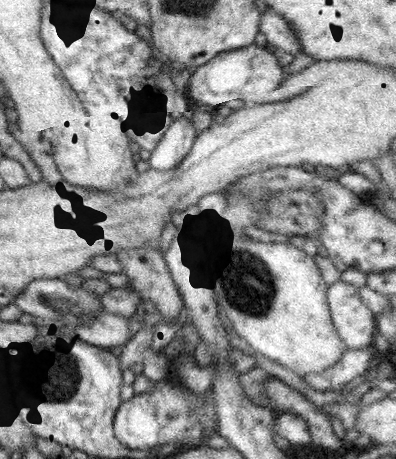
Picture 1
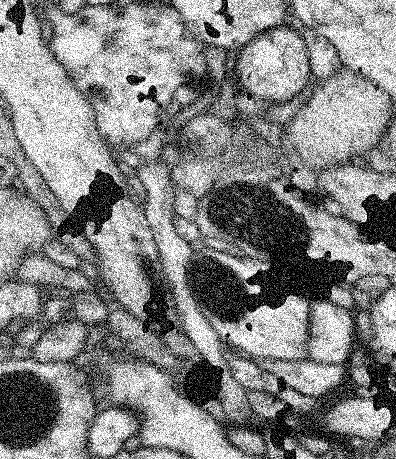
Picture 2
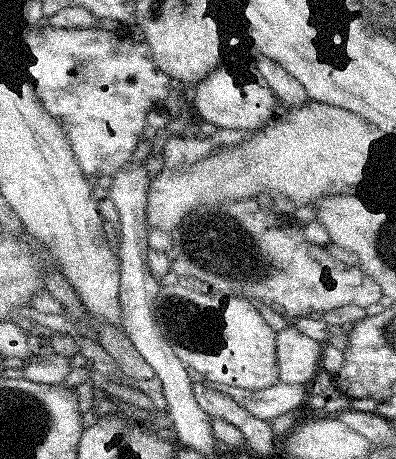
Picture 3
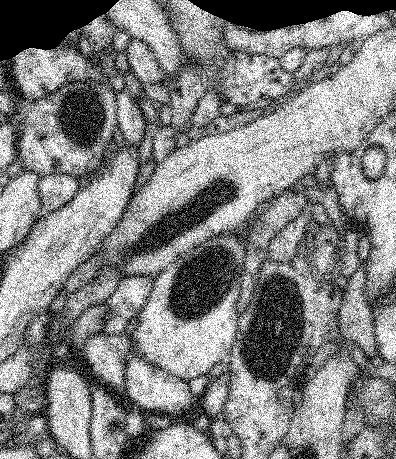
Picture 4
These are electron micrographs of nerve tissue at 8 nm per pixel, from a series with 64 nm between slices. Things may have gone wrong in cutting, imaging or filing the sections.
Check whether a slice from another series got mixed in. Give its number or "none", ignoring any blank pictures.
none

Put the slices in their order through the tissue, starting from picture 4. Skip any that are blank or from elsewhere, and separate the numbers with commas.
4, 2, 3, 1

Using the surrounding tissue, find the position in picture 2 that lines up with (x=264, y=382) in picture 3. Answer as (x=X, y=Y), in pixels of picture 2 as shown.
(x=308, y=356)

